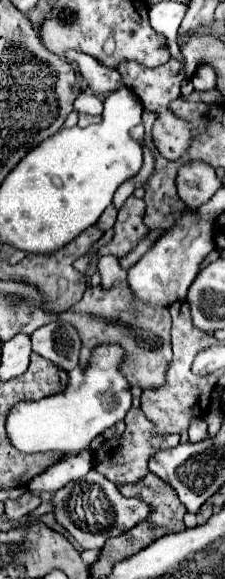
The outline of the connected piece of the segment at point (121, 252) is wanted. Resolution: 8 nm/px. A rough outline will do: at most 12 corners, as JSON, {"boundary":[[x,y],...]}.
{"boundary":[[129,196],[99,256],[123,258],[147,234],[145,202]]}

